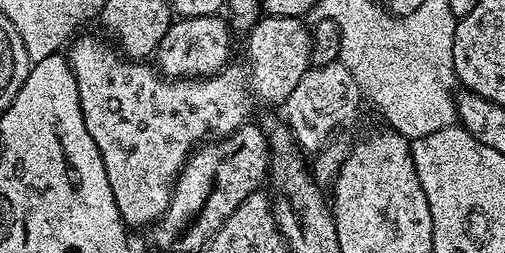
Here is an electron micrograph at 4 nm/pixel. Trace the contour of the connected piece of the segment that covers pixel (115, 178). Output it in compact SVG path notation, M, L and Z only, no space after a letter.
M260 16L245 39L247 73L231 63L220 73L202 80L168 79L158 68L151 66L150 69L150 64L122 56L114 44L106 45L101 38L91 33L84 37L76 36L70 42L69 60L77 79L85 127L89 127L89 135L93 135L93 143L97 143L97 151L101 151L101 163L105 163L105 175L109 175L109 187L113 187L113 199L117 199L117 211L124 225L154 225L171 206L175 178L179 176L193 150L208 139L228 137L233 131L248 124L252 120L251 104L255 97L267 105L282 106L287 102L293 87L301 83L301 75L312 68L313 33L307 23L297 17Z

